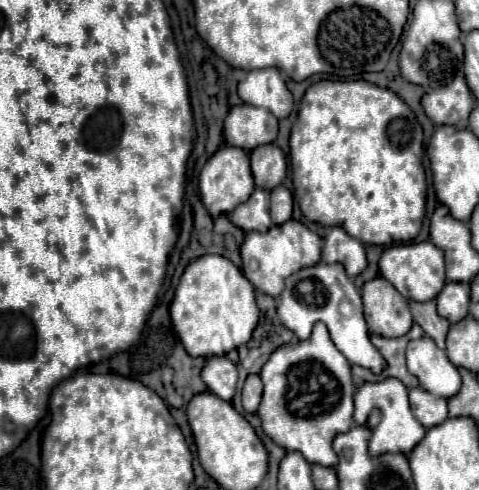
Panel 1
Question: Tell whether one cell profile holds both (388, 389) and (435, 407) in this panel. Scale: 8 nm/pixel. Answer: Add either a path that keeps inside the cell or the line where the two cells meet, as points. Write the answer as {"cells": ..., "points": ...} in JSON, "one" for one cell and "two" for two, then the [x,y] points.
{"cells":"two","points":[[408,389],[408,399],[410,402],[411,410],[413,411],[415,418],[417,418],[417,420],[426,428],[426,430]]}

